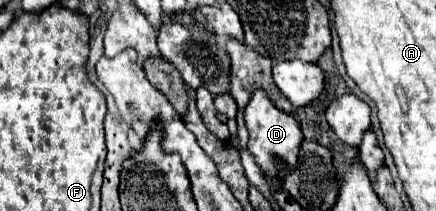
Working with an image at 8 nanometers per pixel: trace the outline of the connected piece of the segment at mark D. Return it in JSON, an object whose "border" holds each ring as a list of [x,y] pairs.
{"border":[[[253,90],[253,96],[249,100],[245,108],[244,120],[247,130],[249,131],[249,152],[255,154],[255,162],[259,164],[259,168],[273,178],[275,188],[281,188],[279,180],[277,180],[277,170],[273,166],[273,156],[279,156],[281,160],[285,160],[289,164],[289,168],[295,170],[297,164],[297,154],[299,154],[299,146],[303,142],[303,134],[299,128],[299,122],[293,114],[281,112],[275,108],[275,104],[269,100],[265,90]]]}

